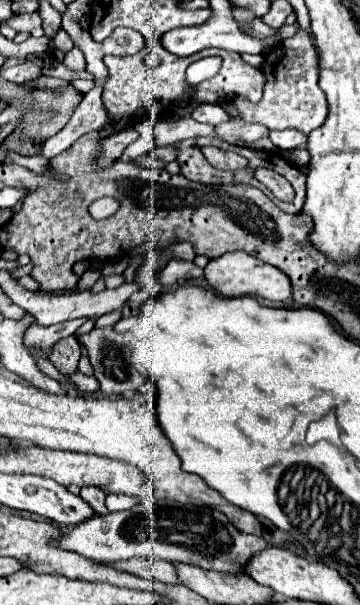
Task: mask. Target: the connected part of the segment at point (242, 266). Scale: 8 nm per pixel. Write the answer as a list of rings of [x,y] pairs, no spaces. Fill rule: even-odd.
[[[234,251],[234,253],[224,253],[224,257],[210,259],[210,263],[204,269],[204,277],[210,283],[212,289],[222,293],[224,297],[262,297],[274,303],[284,303],[292,297],[292,283],[288,275],[284,275],[280,269],[244,253],[244,251]]]

